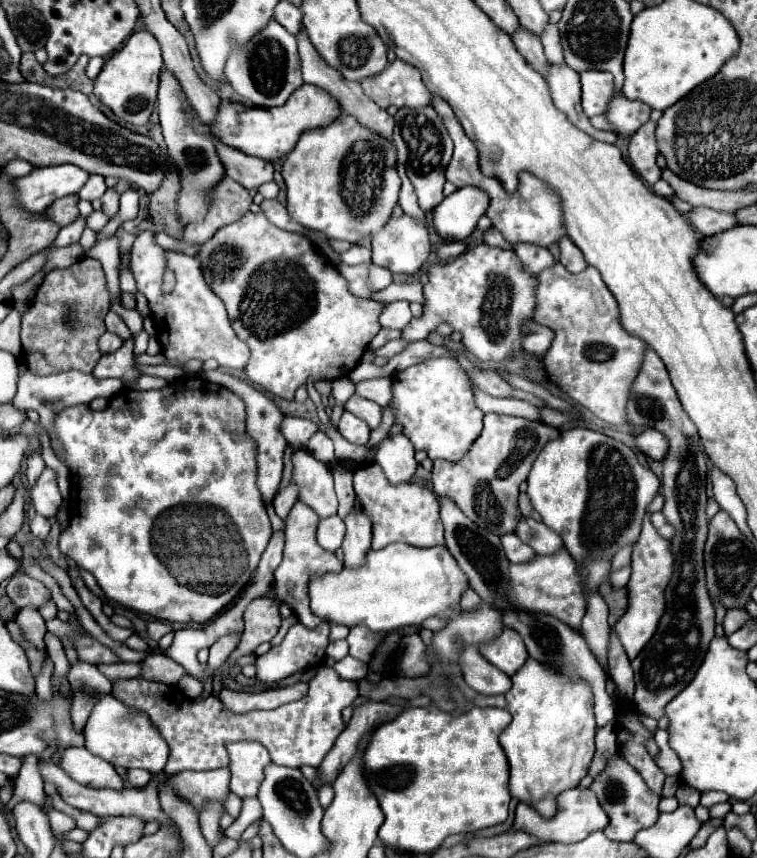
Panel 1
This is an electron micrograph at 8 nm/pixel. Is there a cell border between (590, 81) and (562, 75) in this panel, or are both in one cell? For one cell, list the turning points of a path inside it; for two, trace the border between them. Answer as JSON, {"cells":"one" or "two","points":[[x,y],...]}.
{"cells":"two","points":[[580,72],[580,84],[582,87],[582,96],[580,96],[580,100],[583,111],[590,119]]}

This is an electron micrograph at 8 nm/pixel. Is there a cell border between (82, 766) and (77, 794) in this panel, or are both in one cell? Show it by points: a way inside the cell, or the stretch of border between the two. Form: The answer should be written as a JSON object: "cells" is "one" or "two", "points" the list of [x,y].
{"cells":"two","points":[[58,763],[61,769],[64,769],[65,773],[73,781],[78,781],[81,785],[86,785],[87,787],[123,790],[127,785]]}

